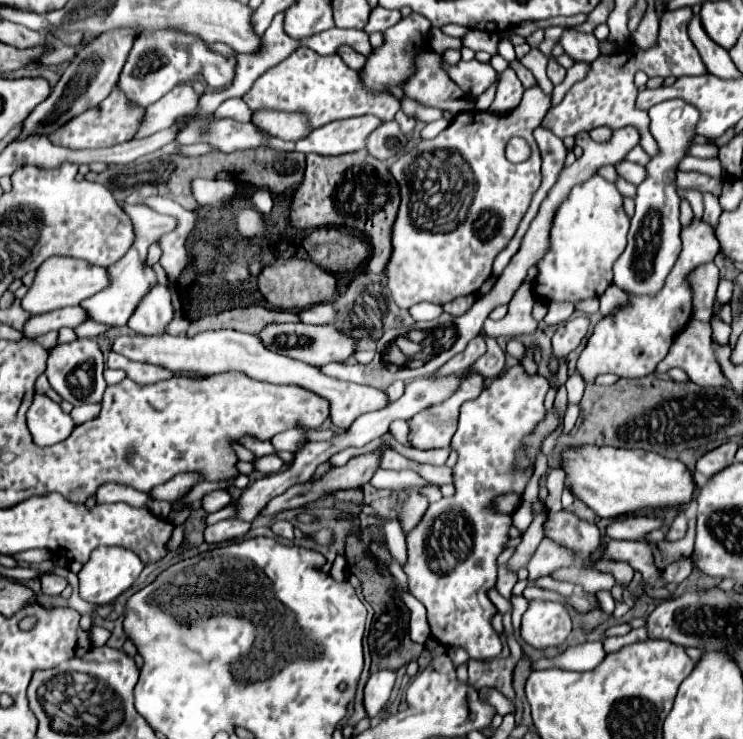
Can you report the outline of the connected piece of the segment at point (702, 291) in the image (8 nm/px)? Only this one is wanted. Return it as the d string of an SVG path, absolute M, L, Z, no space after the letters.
M705 263L687 275L693 291L693 315L691 319L709 323L713 311L713 299L719 283L719 269L715 263Z

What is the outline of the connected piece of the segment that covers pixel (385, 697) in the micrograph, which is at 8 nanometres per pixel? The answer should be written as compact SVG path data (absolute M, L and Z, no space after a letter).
M377 671L369 677L363 693L363 703L365 703L365 713L369 719L373 719L383 705L389 701L391 689L395 683L395 673L393 671Z

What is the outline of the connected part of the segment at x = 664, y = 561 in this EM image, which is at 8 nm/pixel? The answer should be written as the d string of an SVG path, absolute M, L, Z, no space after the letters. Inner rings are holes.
M690 519L688 523L687 535L681 541L671 541L671 543L653 543L653 555L657 567L665 567L681 557L691 557L694 551L694 540L696 530L696 519Z

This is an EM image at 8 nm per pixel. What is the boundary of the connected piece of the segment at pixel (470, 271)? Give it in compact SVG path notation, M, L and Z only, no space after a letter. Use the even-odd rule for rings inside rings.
M539 85L529 87L525 89L519 107L509 115L501 117L489 111L467 111L457 115L435 139L421 141L413 151L407 151L389 167L401 187L401 207L393 225L393 257L385 273L389 277L387 285L391 295L401 309L409 309L421 301L445 305L455 297L473 295L491 275L495 257L513 239L535 191L541 185L542 157L533 131L539 127L549 107L551 95L545 95ZM511 137L523 137L531 147L531 157L519 165L513 165L505 157L505 143Z

